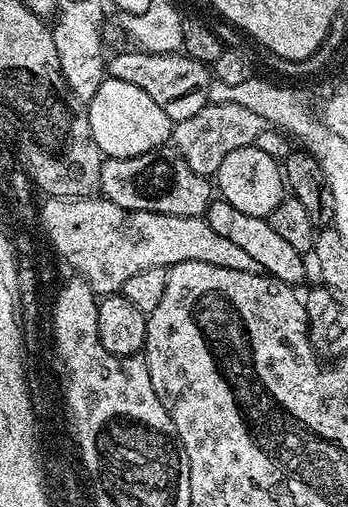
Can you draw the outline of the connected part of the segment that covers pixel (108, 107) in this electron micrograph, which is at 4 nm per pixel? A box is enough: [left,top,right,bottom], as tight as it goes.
[86,78,173,158]

